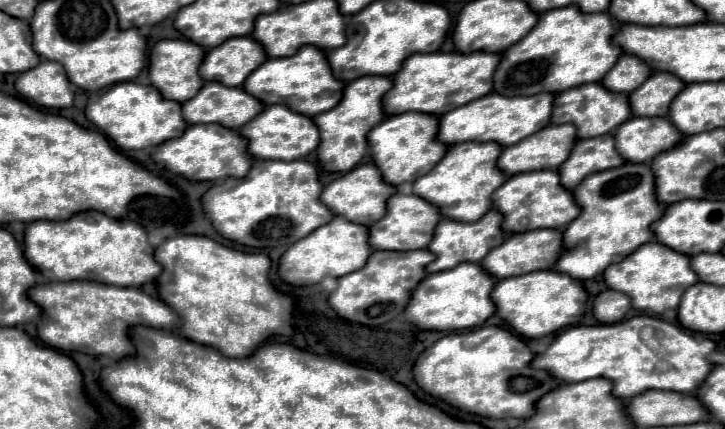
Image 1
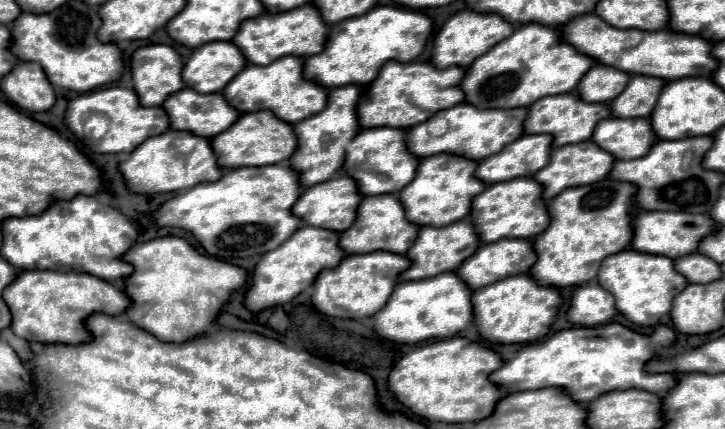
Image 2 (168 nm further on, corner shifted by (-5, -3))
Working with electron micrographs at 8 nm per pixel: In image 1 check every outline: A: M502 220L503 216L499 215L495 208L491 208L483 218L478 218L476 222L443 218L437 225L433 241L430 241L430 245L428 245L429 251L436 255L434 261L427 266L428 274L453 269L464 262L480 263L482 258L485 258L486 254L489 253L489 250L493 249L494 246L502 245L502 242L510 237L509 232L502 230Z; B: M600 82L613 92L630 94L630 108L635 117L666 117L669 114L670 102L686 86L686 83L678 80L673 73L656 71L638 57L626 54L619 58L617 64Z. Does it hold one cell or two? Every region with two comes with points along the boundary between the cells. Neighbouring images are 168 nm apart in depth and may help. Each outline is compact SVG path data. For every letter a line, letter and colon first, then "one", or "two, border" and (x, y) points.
A: one
B: two, border (656, 71), (642, 83), (630, 94)

